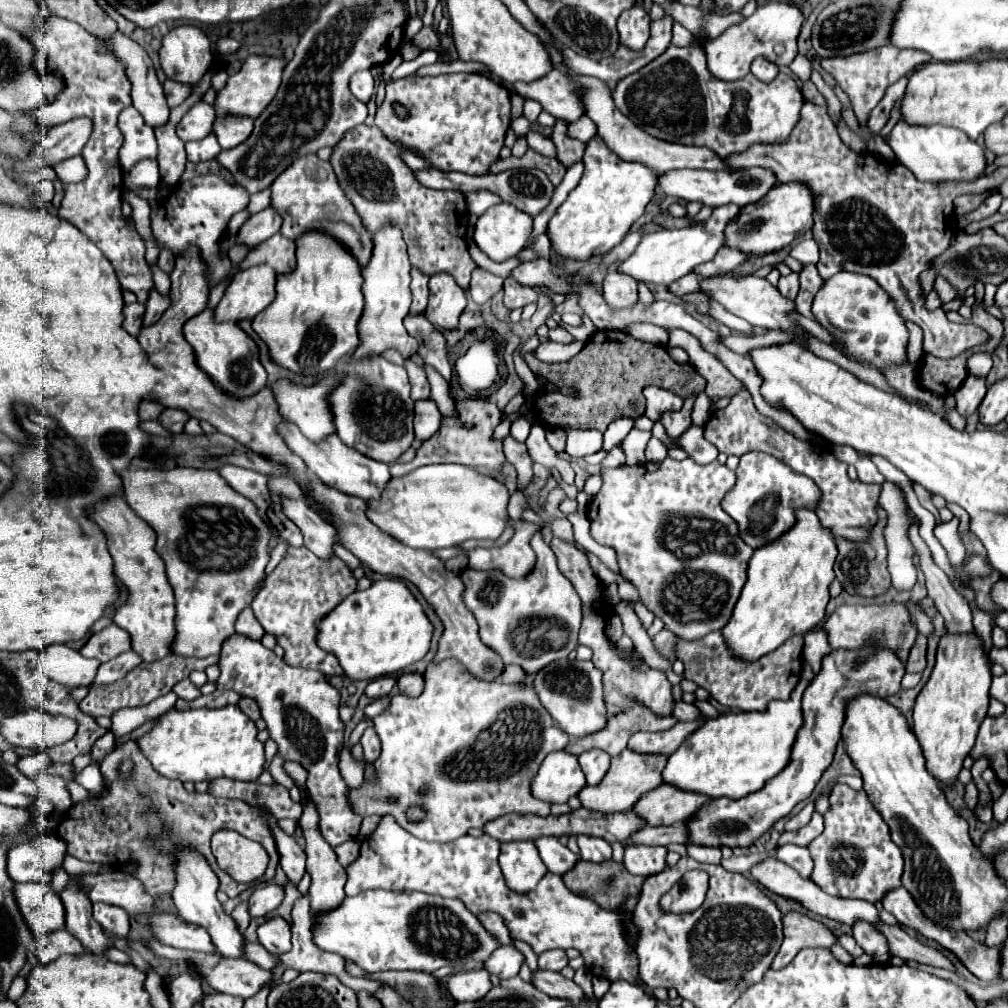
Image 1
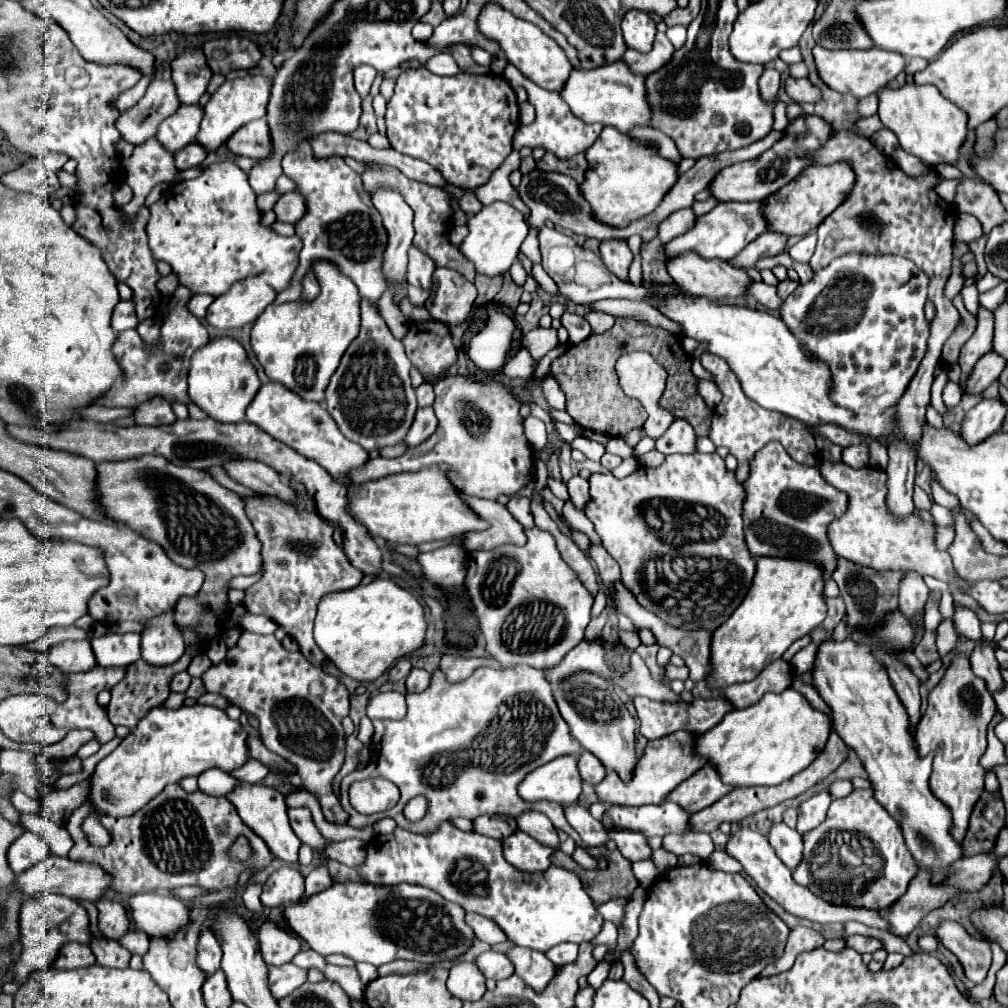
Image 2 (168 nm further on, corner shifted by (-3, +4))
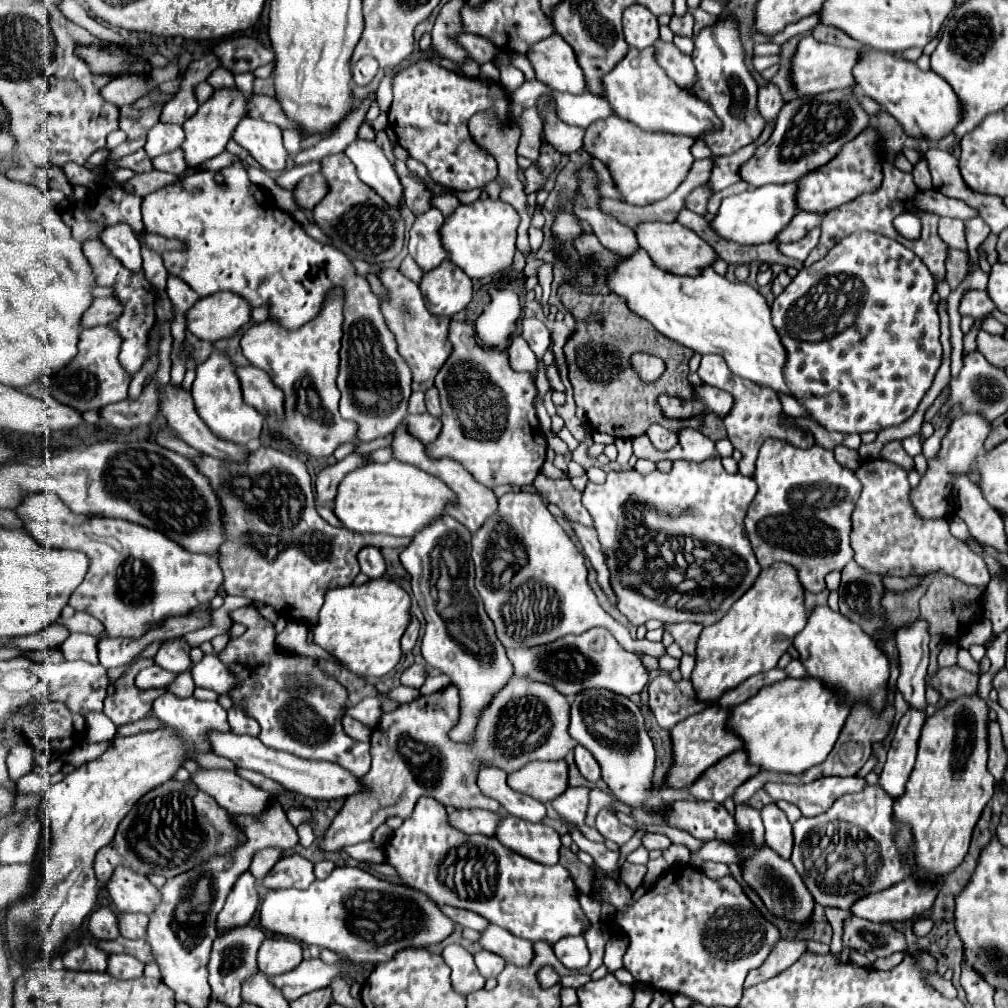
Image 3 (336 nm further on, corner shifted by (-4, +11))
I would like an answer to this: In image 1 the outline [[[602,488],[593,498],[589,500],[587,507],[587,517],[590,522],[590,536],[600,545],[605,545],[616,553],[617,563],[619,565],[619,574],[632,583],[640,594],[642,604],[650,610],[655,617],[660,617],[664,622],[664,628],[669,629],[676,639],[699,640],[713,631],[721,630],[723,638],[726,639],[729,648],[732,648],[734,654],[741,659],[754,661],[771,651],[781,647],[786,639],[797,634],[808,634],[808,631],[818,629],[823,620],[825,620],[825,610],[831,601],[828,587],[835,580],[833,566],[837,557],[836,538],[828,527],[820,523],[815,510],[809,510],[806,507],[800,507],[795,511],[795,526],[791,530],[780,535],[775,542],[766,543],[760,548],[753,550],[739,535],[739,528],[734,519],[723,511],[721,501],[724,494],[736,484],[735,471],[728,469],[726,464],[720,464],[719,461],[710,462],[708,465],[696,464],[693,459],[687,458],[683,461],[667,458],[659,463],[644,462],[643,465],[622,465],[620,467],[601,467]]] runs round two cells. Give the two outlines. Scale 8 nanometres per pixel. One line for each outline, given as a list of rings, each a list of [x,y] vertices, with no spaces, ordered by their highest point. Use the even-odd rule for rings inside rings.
[[[667,458],[659,463],[644,462],[643,465],[622,465],[620,467],[601,467],[602,488],[593,498],[589,500],[587,507],[587,517],[590,522],[590,536],[600,545],[605,545],[616,553],[617,563],[619,565],[619,574],[632,583],[640,594],[642,604],[650,610],[655,617],[660,617],[664,622],[664,628],[669,629],[676,639],[699,640],[713,631],[724,629],[732,616],[733,609],[738,602],[742,592],[743,585],[747,581],[747,567],[750,558],[753,555],[752,547],[749,547],[739,535],[739,528],[734,519],[723,511],[721,501],[724,494],[736,484],[735,471],[728,469],[726,464],[720,464],[719,461],[710,462],[708,465],[696,464],[693,459],[687,458],[683,461]]]
[[[800,507],[795,511],[795,526],[780,535],[775,542],[753,550],[747,567],[747,581],[743,585],[728,624],[721,629],[729,648],[741,659],[754,661],[781,647],[786,639],[797,634],[808,634],[818,629],[825,620],[825,610],[831,601],[828,587],[835,580],[833,566],[837,557],[836,538],[828,527],[820,523],[815,510]]]

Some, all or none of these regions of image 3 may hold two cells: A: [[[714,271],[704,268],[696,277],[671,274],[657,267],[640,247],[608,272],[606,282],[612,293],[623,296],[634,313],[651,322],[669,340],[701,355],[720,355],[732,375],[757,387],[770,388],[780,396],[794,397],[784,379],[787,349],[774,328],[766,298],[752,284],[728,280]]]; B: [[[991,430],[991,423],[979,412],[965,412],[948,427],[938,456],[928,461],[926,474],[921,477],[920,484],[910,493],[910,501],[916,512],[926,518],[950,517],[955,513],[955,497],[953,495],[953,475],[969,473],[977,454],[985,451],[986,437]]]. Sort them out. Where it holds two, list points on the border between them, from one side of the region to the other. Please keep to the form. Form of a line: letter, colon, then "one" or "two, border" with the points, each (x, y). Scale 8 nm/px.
A: one
B: one

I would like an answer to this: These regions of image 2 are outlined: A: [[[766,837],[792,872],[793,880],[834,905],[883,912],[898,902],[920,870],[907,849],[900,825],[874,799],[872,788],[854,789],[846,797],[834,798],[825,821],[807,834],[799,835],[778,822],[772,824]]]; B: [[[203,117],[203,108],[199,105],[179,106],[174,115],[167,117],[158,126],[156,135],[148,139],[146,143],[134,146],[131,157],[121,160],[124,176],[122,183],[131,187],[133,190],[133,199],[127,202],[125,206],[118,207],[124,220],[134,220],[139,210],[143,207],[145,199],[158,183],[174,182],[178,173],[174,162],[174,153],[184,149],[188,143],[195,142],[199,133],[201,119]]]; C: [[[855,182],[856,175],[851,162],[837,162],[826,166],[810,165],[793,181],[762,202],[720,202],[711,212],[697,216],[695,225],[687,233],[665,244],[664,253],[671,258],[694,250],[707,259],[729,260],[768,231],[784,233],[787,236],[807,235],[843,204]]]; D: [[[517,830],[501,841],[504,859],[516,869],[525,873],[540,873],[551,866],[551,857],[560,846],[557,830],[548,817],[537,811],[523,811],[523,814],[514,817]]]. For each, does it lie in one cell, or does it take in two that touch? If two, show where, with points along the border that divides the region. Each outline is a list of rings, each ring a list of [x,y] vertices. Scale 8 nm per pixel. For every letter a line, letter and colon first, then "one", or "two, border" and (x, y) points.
A: two, border (802, 835), (802, 855), (792, 872)
B: two, border (154, 136), (163, 146), (173, 154)
C: two, border (762, 202), (761, 209), (767, 221), (768, 230)
D: two, border (517, 830), (522, 830), (546, 846), (551, 846), (555, 849)

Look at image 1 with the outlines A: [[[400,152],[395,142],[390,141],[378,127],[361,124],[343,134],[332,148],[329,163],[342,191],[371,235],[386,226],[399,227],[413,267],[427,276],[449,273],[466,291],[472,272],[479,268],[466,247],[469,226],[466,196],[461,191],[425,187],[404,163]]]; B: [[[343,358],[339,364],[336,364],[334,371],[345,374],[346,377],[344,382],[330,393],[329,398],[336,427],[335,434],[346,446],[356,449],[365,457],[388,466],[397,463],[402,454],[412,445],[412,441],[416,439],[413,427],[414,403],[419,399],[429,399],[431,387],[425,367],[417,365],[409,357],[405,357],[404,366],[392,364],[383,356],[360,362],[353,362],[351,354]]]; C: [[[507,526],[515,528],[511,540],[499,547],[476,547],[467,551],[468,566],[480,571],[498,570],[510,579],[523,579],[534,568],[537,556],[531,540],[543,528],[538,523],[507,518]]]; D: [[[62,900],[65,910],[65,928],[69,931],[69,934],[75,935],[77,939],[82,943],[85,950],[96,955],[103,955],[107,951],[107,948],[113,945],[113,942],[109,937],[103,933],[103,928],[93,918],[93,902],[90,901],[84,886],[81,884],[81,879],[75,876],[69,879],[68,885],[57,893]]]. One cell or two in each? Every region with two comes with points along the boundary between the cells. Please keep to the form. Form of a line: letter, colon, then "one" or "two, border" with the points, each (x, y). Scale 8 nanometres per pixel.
A: one
B: two, border (404, 365), (410, 384), (410, 396), (415, 401)
C: one
D: one

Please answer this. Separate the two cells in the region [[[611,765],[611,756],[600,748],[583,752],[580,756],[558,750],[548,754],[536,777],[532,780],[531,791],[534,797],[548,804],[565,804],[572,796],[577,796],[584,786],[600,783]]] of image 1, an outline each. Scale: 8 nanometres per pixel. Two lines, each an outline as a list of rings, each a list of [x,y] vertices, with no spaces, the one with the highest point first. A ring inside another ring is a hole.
[[[600,748],[583,752],[578,756],[580,768],[584,772],[587,785],[600,783],[611,765],[611,756]]]
[[[558,750],[548,754],[532,780],[534,797],[548,804],[565,804],[586,785],[577,755]]]

